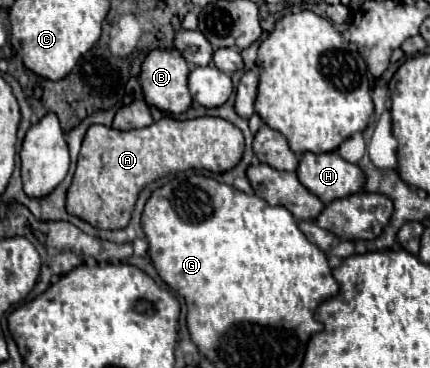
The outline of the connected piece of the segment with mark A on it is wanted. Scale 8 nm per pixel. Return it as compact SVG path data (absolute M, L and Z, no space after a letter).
M163 117L149 127L117 131L107 125L91 125L85 133L77 169L67 191L67 213L97 229L123 229L129 223L139 191L151 181L185 169L209 169L223 173L233 169L243 155L243 133L221 117L177 121Z

